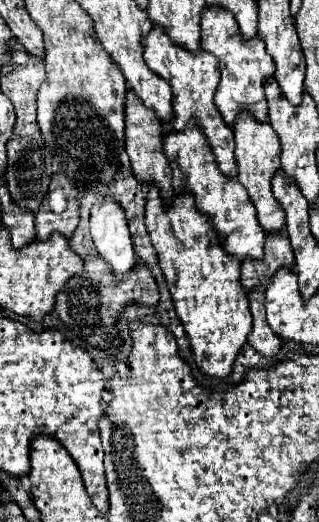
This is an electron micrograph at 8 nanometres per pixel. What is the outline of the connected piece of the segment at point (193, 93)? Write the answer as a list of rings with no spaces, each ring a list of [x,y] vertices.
[[[154,26],[144,40],[144,60],[154,74],[164,78],[172,86],[173,129],[183,131],[190,122],[198,124],[208,140],[208,146],[216,158],[220,172],[228,178],[238,178],[238,168],[234,162],[234,132],[224,124],[224,120],[220,120],[220,112],[216,112],[214,104],[214,92],[220,80],[216,58],[208,52],[192,54],[184,48],[178,48],[176,44],[172,44],[172,40],[168,40],[168,36],[164,36],[164,32]]]

